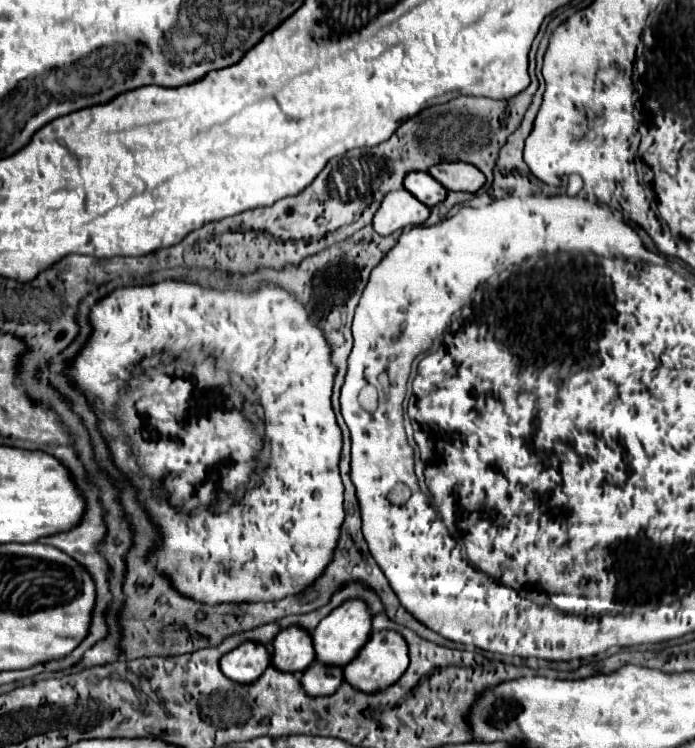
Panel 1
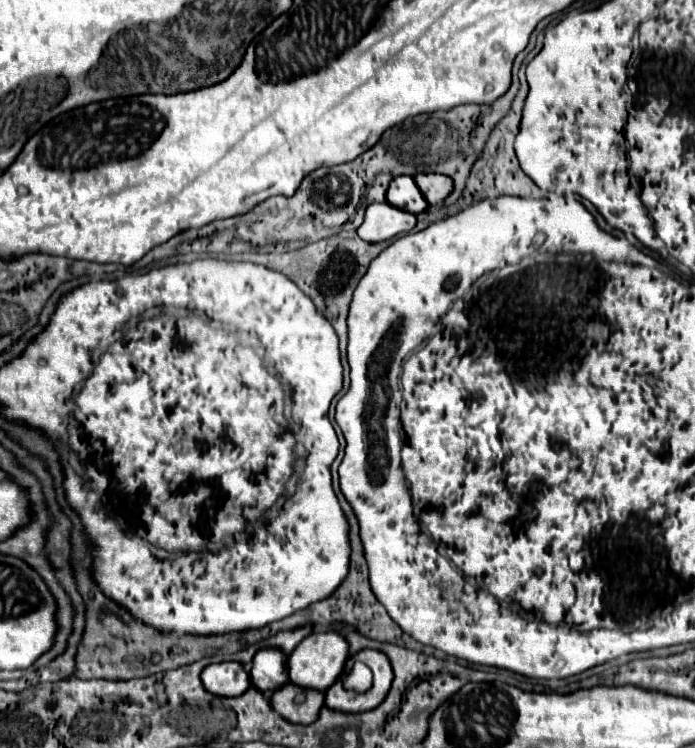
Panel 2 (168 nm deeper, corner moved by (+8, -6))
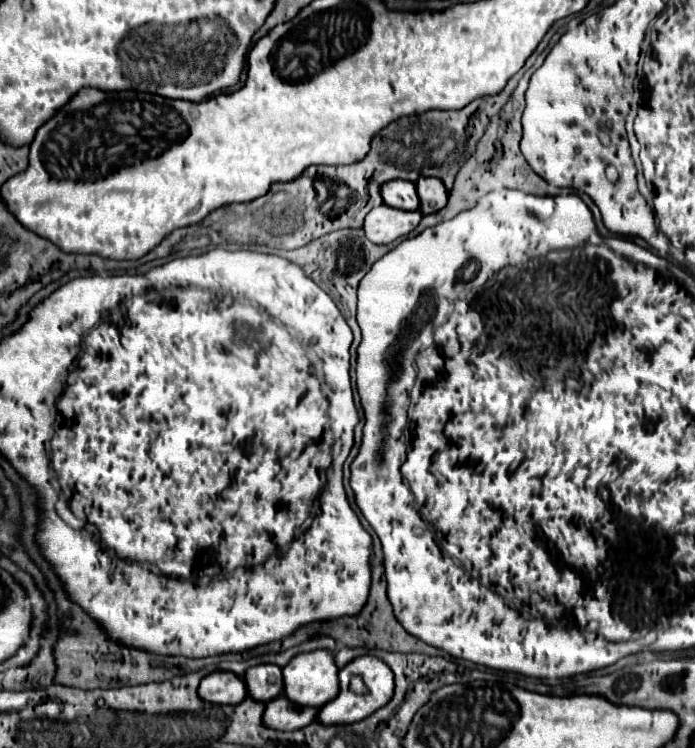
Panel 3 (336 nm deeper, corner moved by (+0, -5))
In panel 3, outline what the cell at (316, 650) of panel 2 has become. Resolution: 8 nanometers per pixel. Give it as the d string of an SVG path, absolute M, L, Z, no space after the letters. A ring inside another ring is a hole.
M315 649L309 653L295 655L285 667L283 667L283 695L295 701L295 705L311 705L321 707L329 703L339 693L339 667L335 665L335 657L329 649Z

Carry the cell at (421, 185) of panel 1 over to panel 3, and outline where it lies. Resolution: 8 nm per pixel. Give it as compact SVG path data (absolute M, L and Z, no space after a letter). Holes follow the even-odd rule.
M389 181L389 185L381 189L381 195L385 195L385 205L391 205L395 209L419 211L421 207L417 187L411 181Z

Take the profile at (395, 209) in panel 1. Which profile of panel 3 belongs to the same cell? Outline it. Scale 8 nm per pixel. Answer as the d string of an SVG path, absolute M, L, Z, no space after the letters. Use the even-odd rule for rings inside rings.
M381 205L377 209L371 209L365 217L365 235L373 243L391 243L401 235L411 233L419 221L419 211L403 211L389 205Z

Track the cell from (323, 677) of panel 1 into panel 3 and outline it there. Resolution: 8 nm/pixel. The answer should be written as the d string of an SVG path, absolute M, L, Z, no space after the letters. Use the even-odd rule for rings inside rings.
M279 695L273 701L265 703L263 721L277 731L293 731L313 723L317 719L317 713L317 707L299 707L291 703L285 695Z

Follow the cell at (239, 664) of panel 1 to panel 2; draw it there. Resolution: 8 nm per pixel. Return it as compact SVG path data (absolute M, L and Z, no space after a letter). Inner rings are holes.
M221 662L207 666L201 672L201 682L211 694L235 698L249 688L249 674L239 662Z

